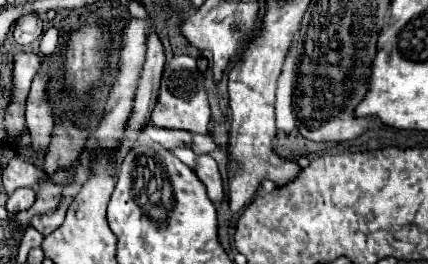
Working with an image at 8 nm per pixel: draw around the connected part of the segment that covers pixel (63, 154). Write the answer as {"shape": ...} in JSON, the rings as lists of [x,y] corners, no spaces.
{"shape":[[[72,125],[54,127],[52,141],[46,151],[46,161],[42,169],[48,175],[52,175],[58,169],[70,169],[70,165],[74,167],[86,145],[86,137],[88,137],[86,131],[80,131]]]}

